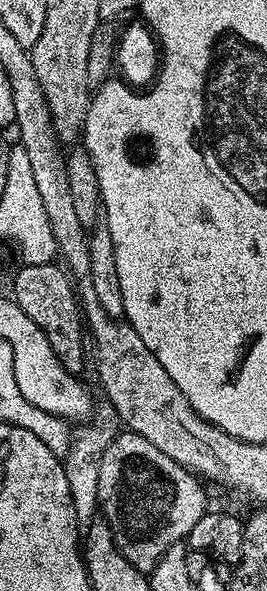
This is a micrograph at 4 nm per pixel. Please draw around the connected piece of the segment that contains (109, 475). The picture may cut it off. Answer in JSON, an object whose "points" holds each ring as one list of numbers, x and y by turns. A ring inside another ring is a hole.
{"points":[[120,430,105,449,101,477,97,484,99,511,111,526,117,549,138,571,150,573,174,543,183,543,187,534,208,511,207,495,187,468,167,457,137,433]]}

